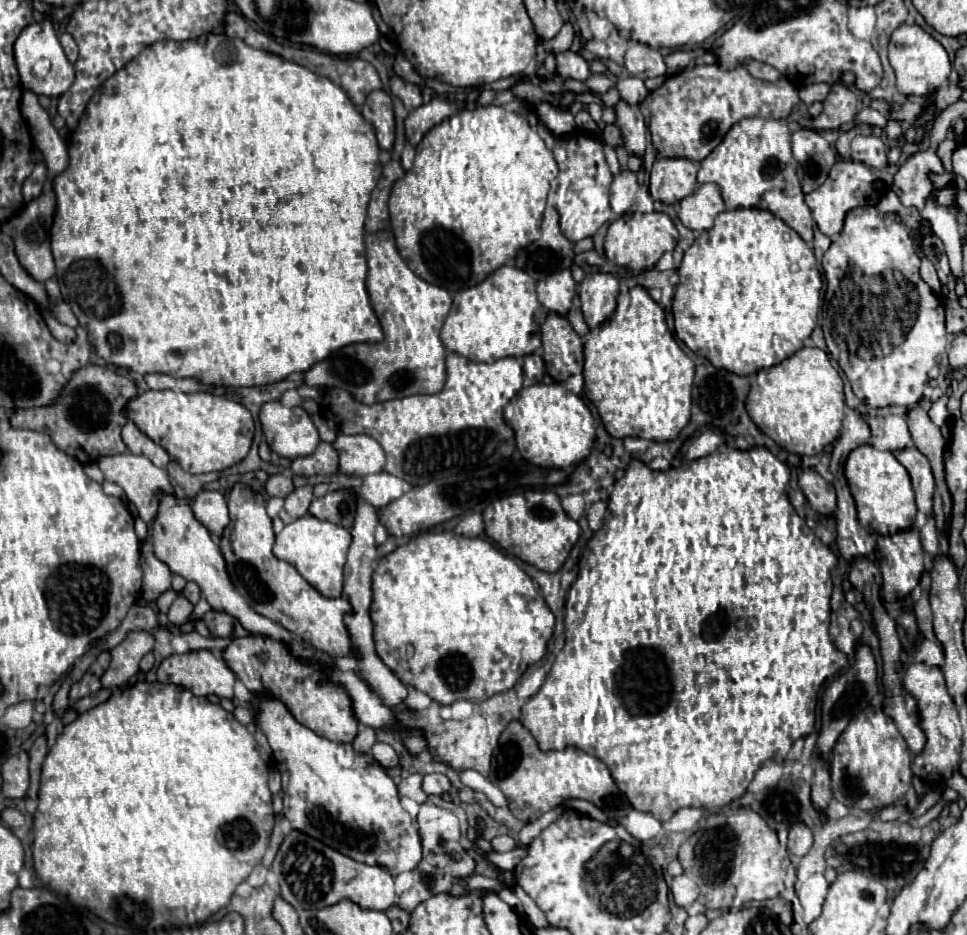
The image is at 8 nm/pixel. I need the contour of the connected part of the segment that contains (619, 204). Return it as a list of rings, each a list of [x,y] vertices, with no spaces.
[[[621,171],[611,185],[611,209],[623,215],[635,205],[635,193],[639,189],[637,177],[631,171]]]

